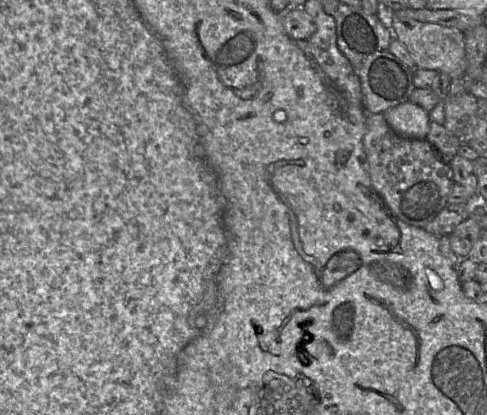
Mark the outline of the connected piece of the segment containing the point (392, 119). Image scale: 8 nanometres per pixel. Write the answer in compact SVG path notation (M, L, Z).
M406 102L384 113L389 126L400 136L426 140L430 128L430 115L420 106Z

